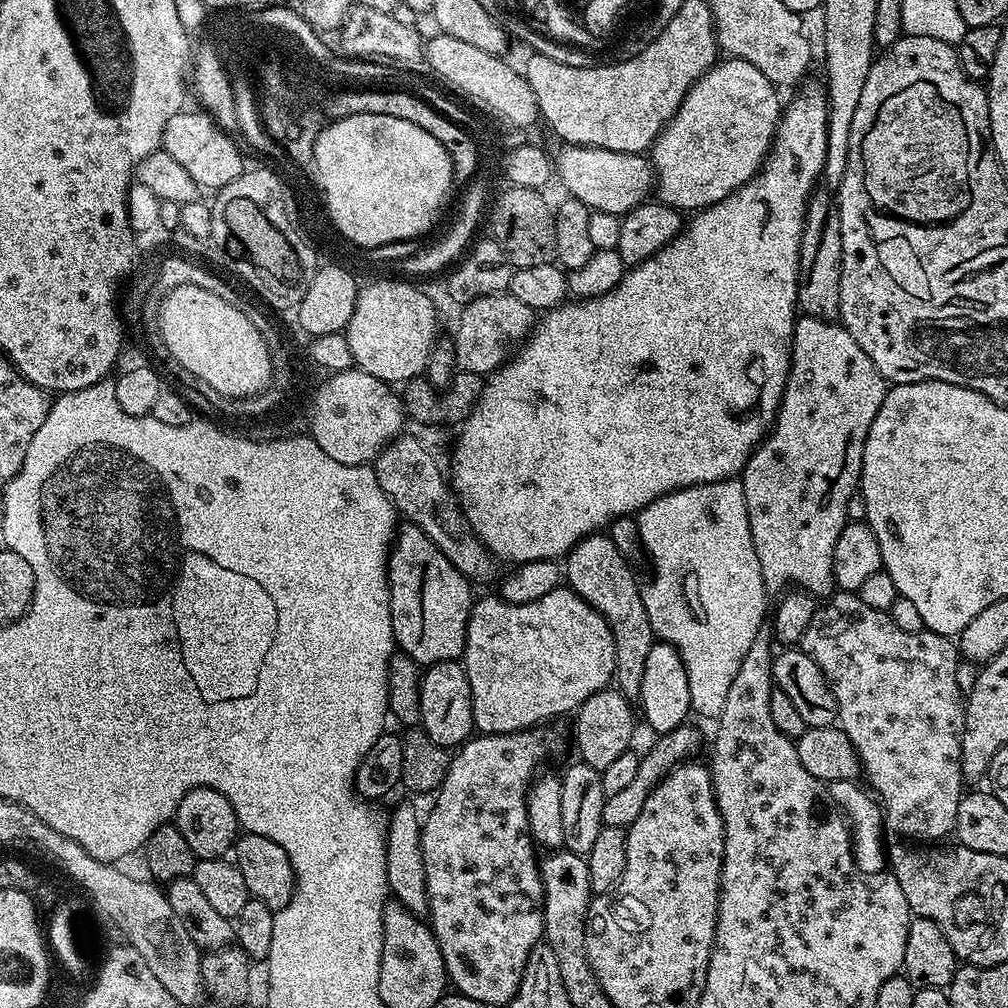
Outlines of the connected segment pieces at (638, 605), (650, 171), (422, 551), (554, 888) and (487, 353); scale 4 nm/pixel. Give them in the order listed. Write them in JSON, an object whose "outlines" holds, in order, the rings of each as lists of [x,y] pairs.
{"outlines":[[[[598,531],[590,536],[583,536],[572,547],[571,552],[566,557],[568,565],[566,563],[563,565],[562,572],[566,577],[567,587],[571,588],[573,592],[577,592],[594,610],[598,610],[602,614],[602,618],[606,618],[606,622],[612,631],[614,650],[616,651],[615,687],[629,702],[636,702],[640,699],[642,673],[646,670],[646,658],[650,655],[654,637],[650,618],[646,614],[642,584],[636,581],[636,576],[632,573],[632,568],[628,565],[628,562],[630,562],[629,557],[616,547],[610,536],[603,531]]],[[[569,144],[561,147],[561,152],[554,156],[554,172],[564,183],[564,188],[569,197],[580,200],[592,212],[609,212],[618,217],[639,204],[645,203],[648,196],[654,192],[654,169],[647,155],[638,152],[615,152],[605,148],[587,148],[581,144]]],[[[415,526],[401,527],[388,558],[395,647],[421,666],[459,661],[464,655],[468,618],[474,603],[474,595],[468,587],[468,577],[448,561],[446,554],[434,546],[423,530]]],[[[565,849],[545,856],[539,861],[544,888],[544,942],[554,955],[563,989],[568,992],[568,968],[584,968],[584,972],[591,969],[585,954],[585,930],[592,905],[588,862],[585,857]]],[[[509,292],[474,299],[463,305],[459,312],[461,314],[456,336],[453,335],[452,338],[457,369],[483,376],[489,375],[503,365],[504,349],[507,348],[509,341],[517,343],[523,341],[536,324],[536,312]]]]}

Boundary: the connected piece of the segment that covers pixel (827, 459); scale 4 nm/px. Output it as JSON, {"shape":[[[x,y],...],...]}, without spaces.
{"shape":[[[807,314],[801,315],[797,319],[796,330],[792,334],[792,366],[788,369],[788,381],[784,387],[784,396],[780,399],[780,408],[776,412],[776,422],[764,439],[756,445],[752,455],[744,463],[744,471],[742,473],[744,501],[746,502],[746,514],[750,522],[750,534],[754,542],[754,550],[758,554],[764,586],[769,593],[776,591],[776,593],[779,593],[789,586],[795,586],[797,589],[811,592],[817,598],[824,598],[833,591],[834,546],[838,542],[838,534],[842,534],[844,525],[849,523],[847,503],[850,501],[850,496],[853,492],[857,491],[860,483],[860,471],[864,461],[864,443],[868,437],[868,427],[872,425],[878,410],[882,406],[885,391],[886,381],[884,377],[874,366],[874,362],[870,362],[866,350],[862,350],[862,346],[858,346],[858,342],[854,342],[854,338],[844,329],[843,324],[833,322],[831,319]]]}

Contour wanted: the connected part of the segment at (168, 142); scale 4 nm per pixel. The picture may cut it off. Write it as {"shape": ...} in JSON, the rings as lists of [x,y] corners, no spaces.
{"shape":[[[182,110],[178,114],[174,114],[170,118],[170,122],[166,122],[162,141],[163,151],[168,152],[170,158],[174,158],[174,162],[178,162],[178,166],[182,166],[182,170],[186,170],[186,174],[190,174],[190,178],[194,178],[194,182],[199,184],[201,189],[219,190],[224,188],[245,171],[246,164],[240,157],[235,142],[228,137],[231,135],[221,128],[207,111],[188,111]]]}

